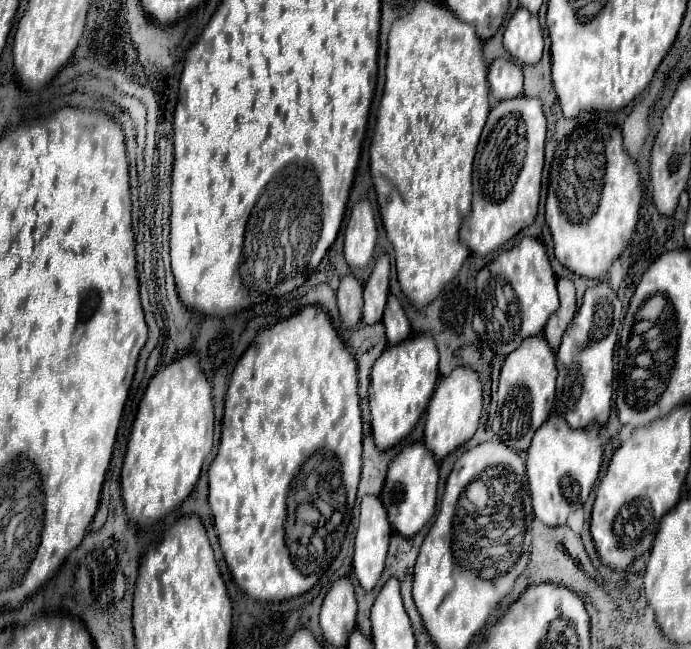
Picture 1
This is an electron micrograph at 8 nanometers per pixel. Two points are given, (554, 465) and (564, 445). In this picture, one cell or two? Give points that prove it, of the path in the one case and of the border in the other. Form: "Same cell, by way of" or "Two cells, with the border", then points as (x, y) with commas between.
Same cell, by way of (551, 466)

